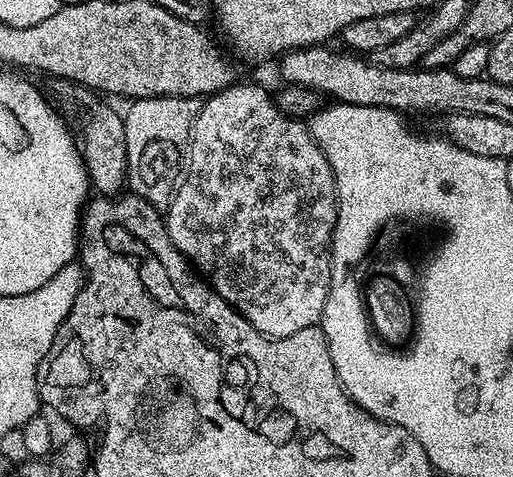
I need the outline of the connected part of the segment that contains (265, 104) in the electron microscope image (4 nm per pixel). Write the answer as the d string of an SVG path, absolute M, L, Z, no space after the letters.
M237 81L232 86L209 95L201 102L200 112L188 130L186 158L182 163L182 174L179 176L176 190L172 193L172 201L166 208L166 226L170 233L170 241L184 254L184 258L223 297L258 333L269 335L272 339L290 337L290 333L298 333L298 329L317 326L326 309L326 297L330 293L332 280L332 234L336 224L336 182L330 169L330 161L322 153L322 149L314 141L311 130L304 127L299 118L286 115L276 106L273 96L268 96L264 87L256 83Z

